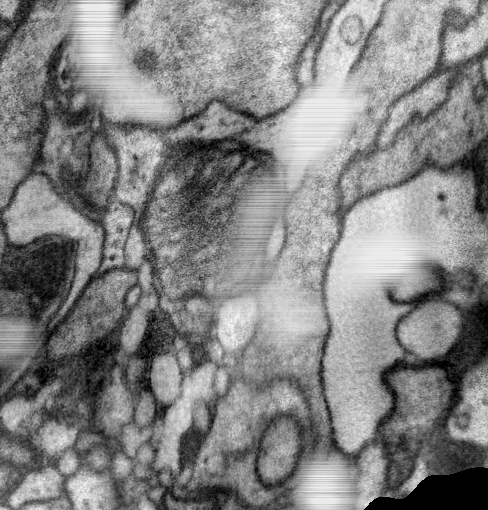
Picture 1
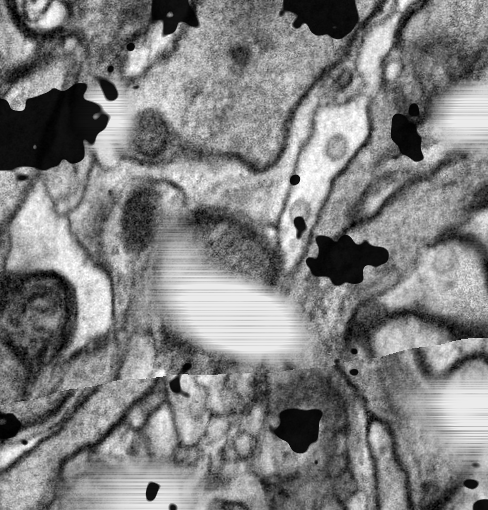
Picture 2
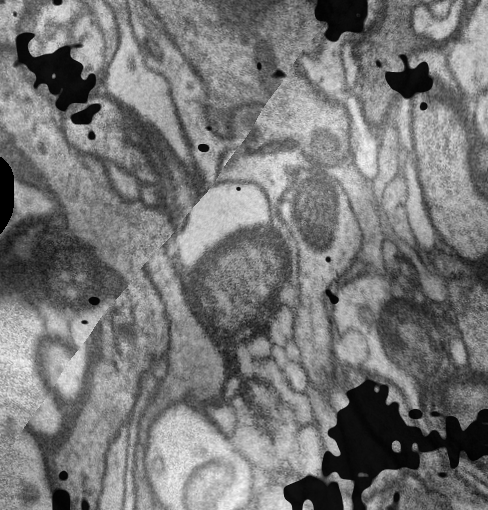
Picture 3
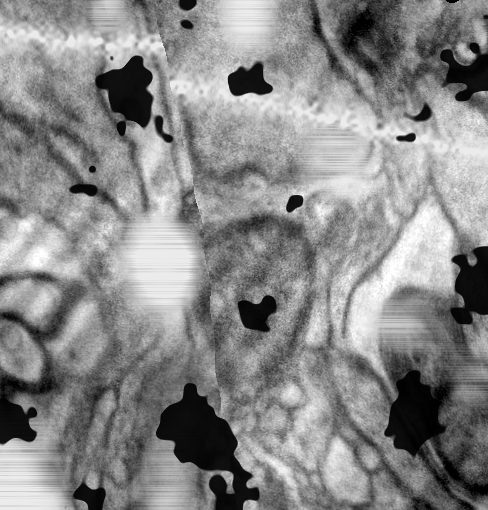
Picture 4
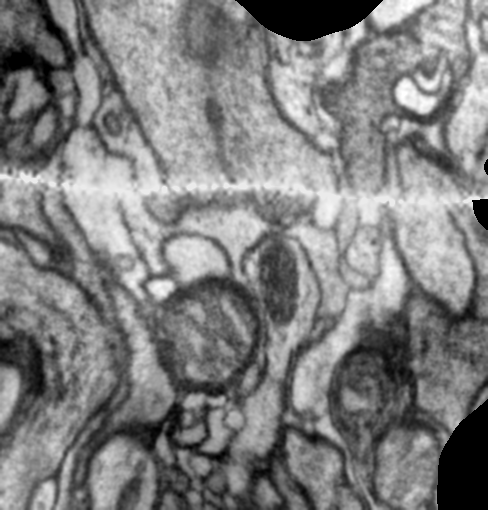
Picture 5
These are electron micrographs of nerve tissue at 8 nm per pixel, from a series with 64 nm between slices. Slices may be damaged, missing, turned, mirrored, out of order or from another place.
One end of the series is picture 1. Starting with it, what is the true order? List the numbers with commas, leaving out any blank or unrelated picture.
1, 4, 2, 5, 3

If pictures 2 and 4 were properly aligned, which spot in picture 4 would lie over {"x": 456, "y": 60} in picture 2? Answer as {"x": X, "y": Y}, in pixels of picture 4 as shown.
{"x": 33, "y": 7}

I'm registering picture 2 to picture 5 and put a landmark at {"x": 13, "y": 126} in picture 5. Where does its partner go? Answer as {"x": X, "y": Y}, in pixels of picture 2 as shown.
{"x": 443, "y": 92}

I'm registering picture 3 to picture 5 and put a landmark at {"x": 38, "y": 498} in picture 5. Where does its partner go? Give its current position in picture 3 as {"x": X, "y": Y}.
{"x": 113, "y": 461}

